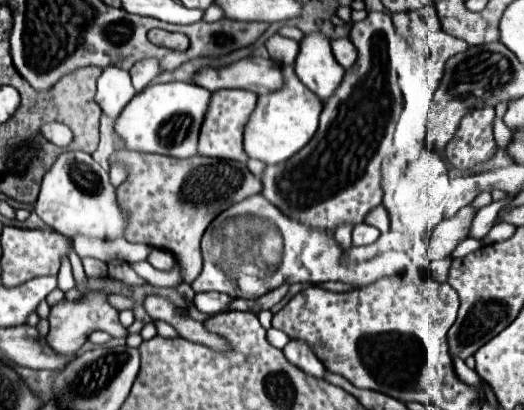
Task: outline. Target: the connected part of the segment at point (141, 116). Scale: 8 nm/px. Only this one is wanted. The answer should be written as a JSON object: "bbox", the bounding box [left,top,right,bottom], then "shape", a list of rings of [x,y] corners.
{"bbox":[114,81,210,159],"shape":[[[172,81],[148,85],[144,91],[134,95],[134,99],[130,99],[130,103],[122,109],[122,115],[118,115],[114,129],[126,149],[186,159],[196,155],[198,133],[204,121],[208,101],[210,91],[194,83]]]}

